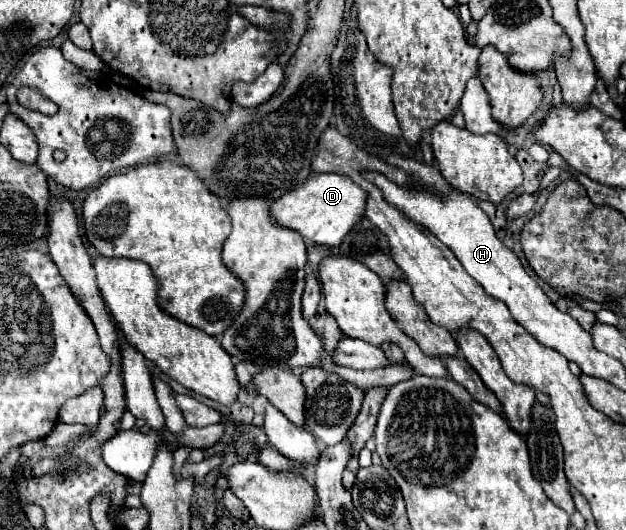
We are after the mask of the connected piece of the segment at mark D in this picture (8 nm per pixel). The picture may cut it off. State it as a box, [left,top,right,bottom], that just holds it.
[271,173,365,247]

